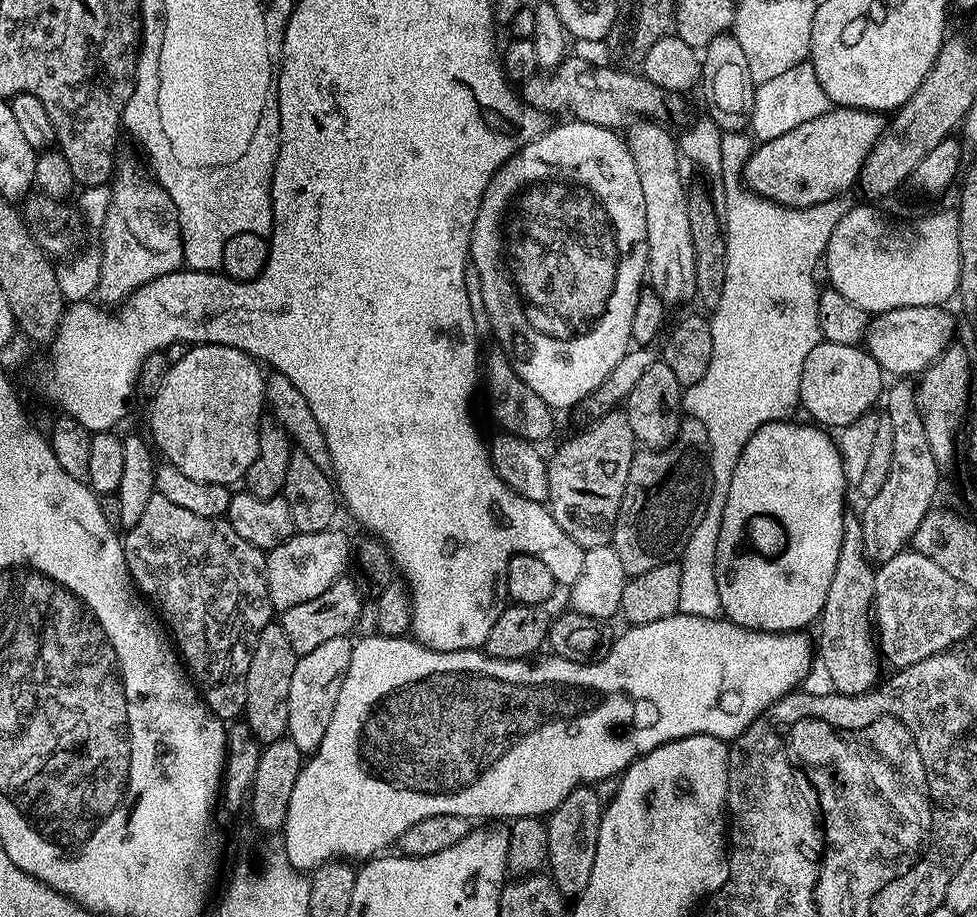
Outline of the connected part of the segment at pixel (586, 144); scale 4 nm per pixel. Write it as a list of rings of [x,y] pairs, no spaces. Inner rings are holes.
[[[567,122],[568,124],[560,124],[557,128],[545,131],[536,137],[535,140],[525,144],[522,150],[518,150],[511,156],[508,161],[501,164],[499,168],[492,173],[492,181],[490,186],[486,186],[486,194],[482,198],[482,202],[476,210],[474,218],[474,230],[472,231],[472,241],[468,247],[470,253],[471,267],[476,268],[478,277],[481,279],[482,296],[485,298],[486,314],[489,315],[490,326],[492,327],[491,335],[496,336],[499,347],[505,356],[512,361],[512,368],[518,374],[518,378],[522,378],[522,382],[526,382],[526,386],[530,386],[530,390],[534,390],[534,394],[538,394],[538,398],[542,398],[554,410],[560,408],[570,408],[574,404],[587,401],[588,395],[593,392],[604,379],[606,379],[614,370],[614,366],[618,366],[618,362],[622,362],[622,358],[628,352],[632,344],[632,331],[630,330],[630,322],[634,322],[634,306],[638,306],[638,298],[642,291],[642,285],[646,280],[648,270],[648,235],[646,234],[646,202],[642,202],[642,182],[638,182],[638,166],[634,166],[634,160],[630,154],[627,143],[623,139],[620,140],[615,131],[611,128],[603,128],[602,126],[594,126],[593,124],[582,124],[579,122]]]

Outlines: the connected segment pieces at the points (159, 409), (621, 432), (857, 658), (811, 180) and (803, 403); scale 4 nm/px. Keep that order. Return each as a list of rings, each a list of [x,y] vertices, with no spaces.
[[[197,344],[185,352],[188,352],[185,356],[169,363],[158,392],[151,397],[152,417],[148,420],[152,427],[151,443],[160,447],[167,463],[178,466],[182,474],[195,481],[235,485],[235,480],[243,481],[247,477],[250,466],[260,453],[260,415],[266,412],[265,373],[260,373],[261,365],[253,357],[230,346]]]
[[[627,411],[607,412],[593,424],[596,425],[562,445],[548,460],[550,494],[547,503],[550,505],[554,522],[558,522],[558,526],[562,526],[562,530],[566,530],[566,534],[570,534],[570,538],[574,538],[574,542],[578,542],[578,546],[582,546],[585,550],[611,541],[622,506],[626,482],[630,478],[632,459],[638,451],[638,441],[634,430],[630,430]]]
[[[852,510],[845,511],[842,550],[838,550],[838,566],[834,566],[834,579],[830,581],[830,590],[826,590],[826,602],[818,621],[818,658],[830,670],[836,692],[841,696],[862,696],[877,687],[881,679],[882,660],[870,623],[874,586],[874,565],[864,553],[859,515]]]
[[[833,107],[826,114],[804,122],[790,130],[790,134],[782,134],[782,138],[765,140],[757,143],[752,149],[752,156],[744,163],[742,183],[745,188],[757,192],[762,198],[772,200],[786,208],[809,208],[818,206],[827,200],[845,195],[848,187],[855,185],[860,179],[860,171],[886,127],[886,120],[879,112],[866,112],[862,108]]]
[[[822,342],[810,350],[806,366],[802,366],[800,408],[808,411],[817,425],[839,430],[877,407],[876,399],[881,399],[886,388],[884,380],[886,374],[863,347]]]

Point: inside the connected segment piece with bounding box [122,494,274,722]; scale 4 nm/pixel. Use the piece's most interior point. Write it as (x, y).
(210, 586)

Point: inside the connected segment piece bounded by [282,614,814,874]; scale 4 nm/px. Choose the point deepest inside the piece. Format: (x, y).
(416, 732)

